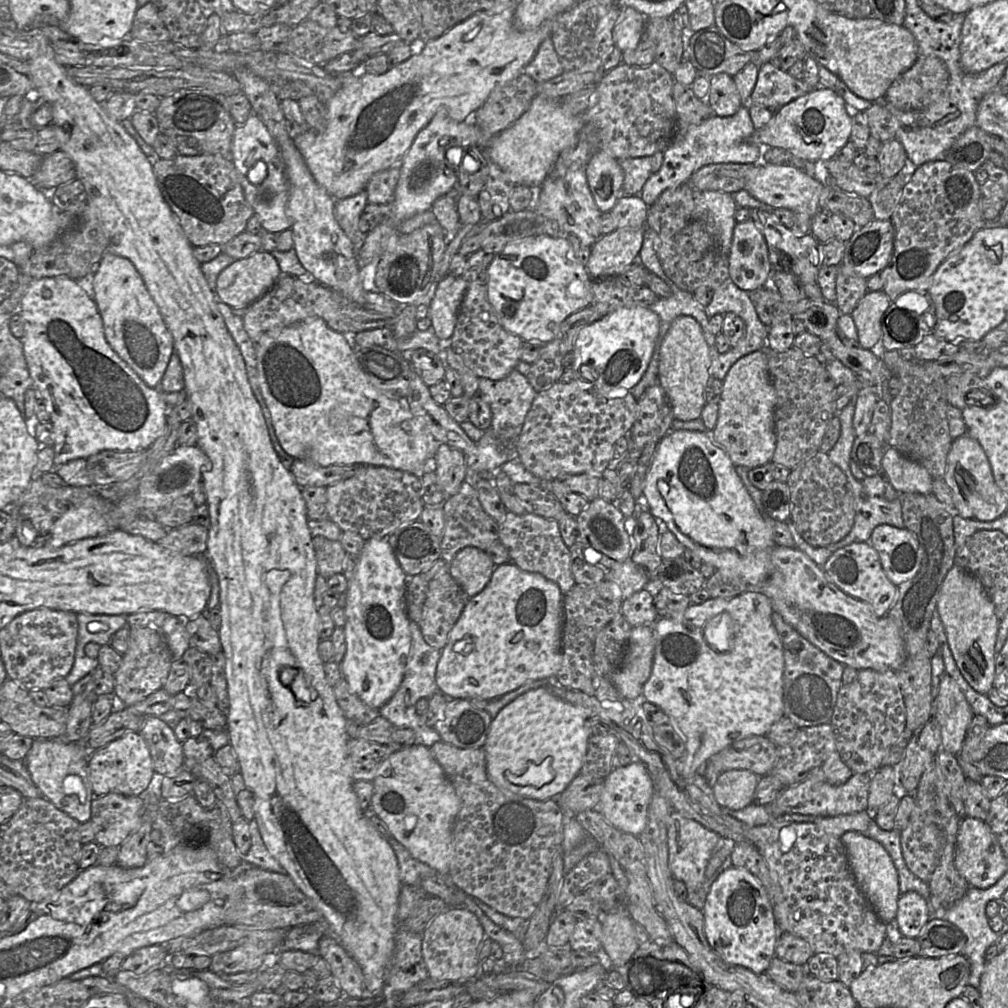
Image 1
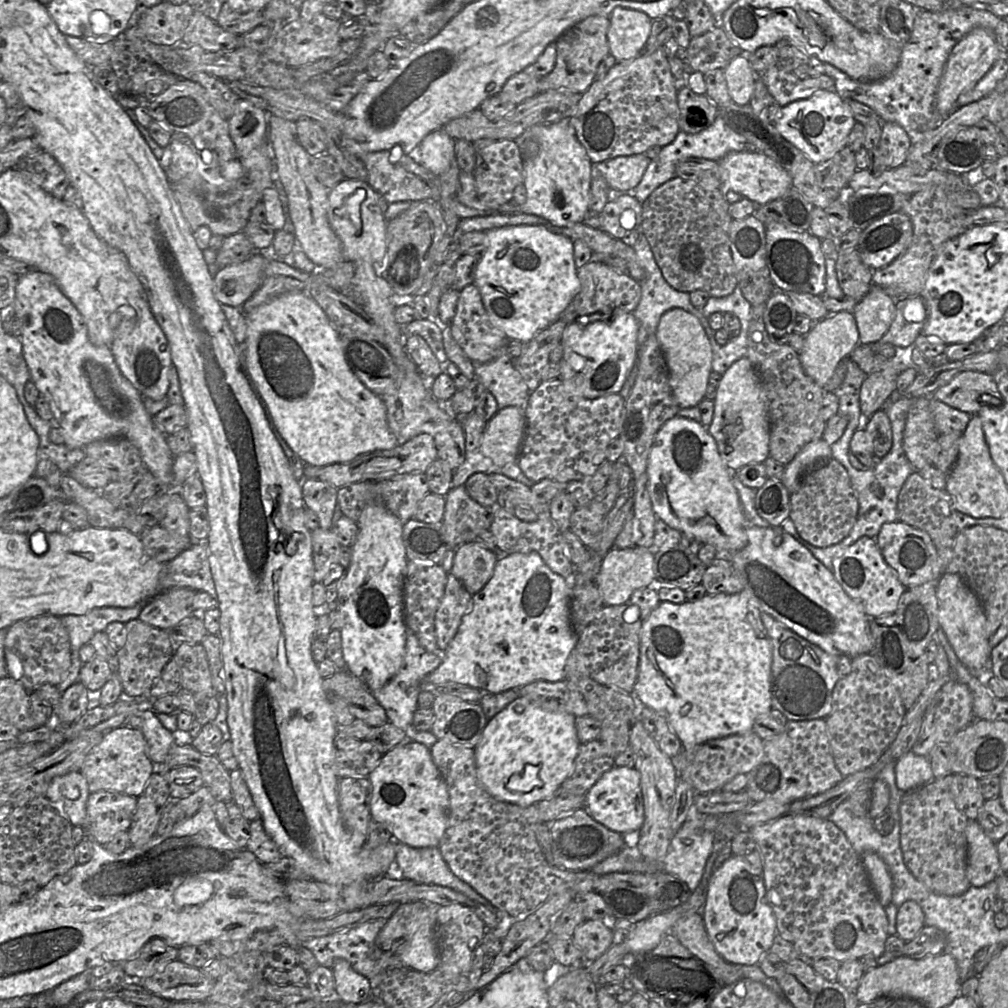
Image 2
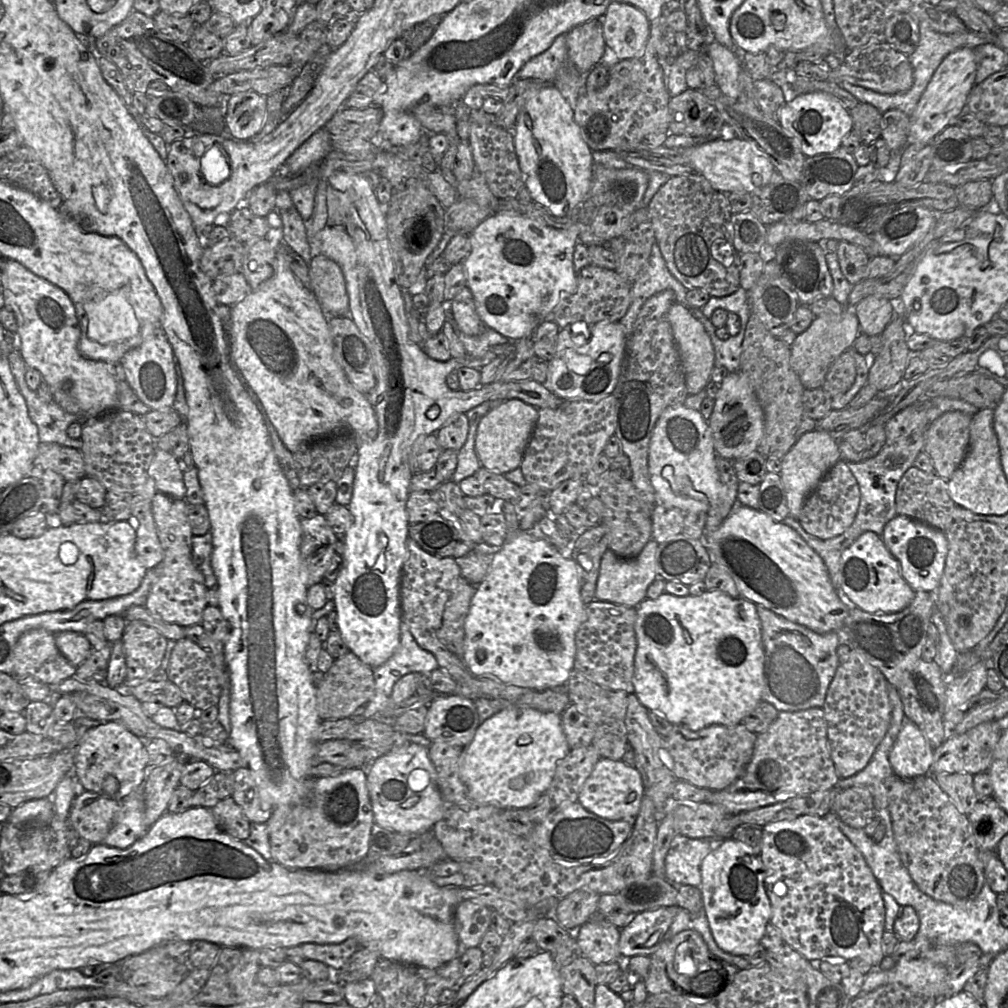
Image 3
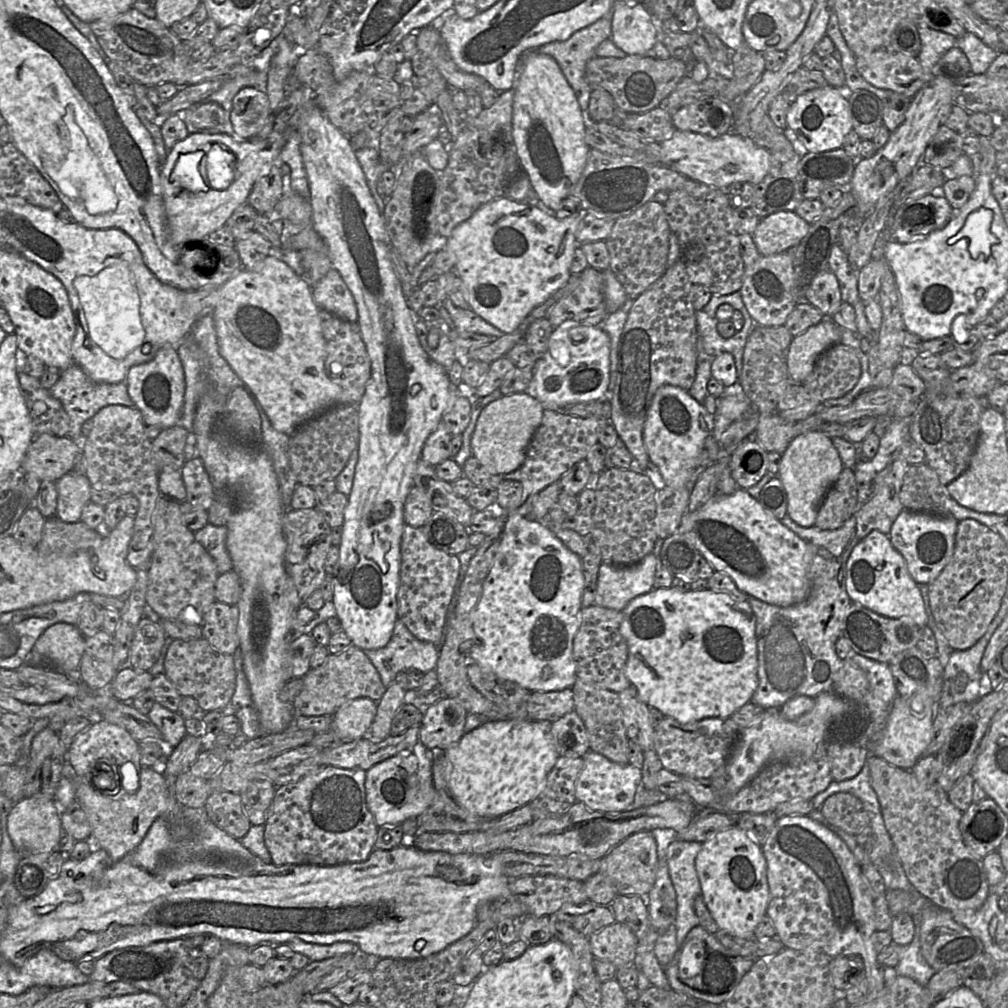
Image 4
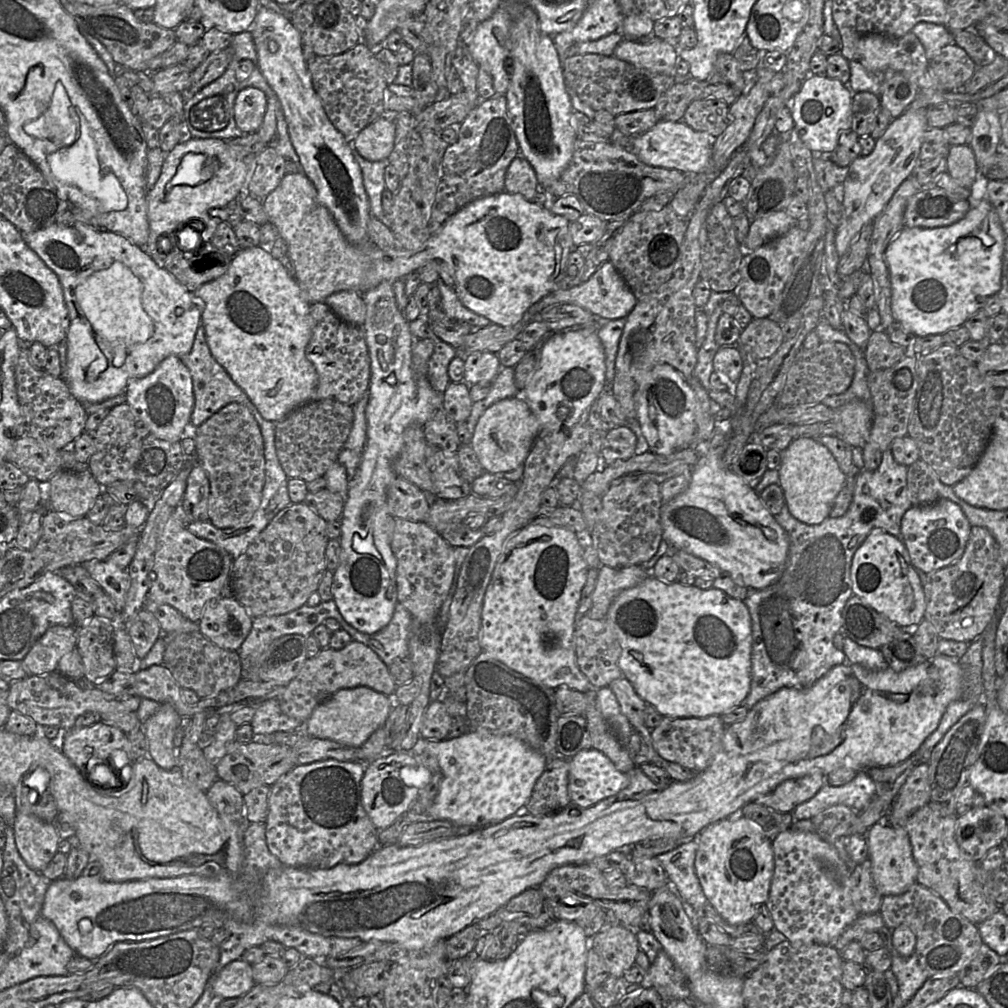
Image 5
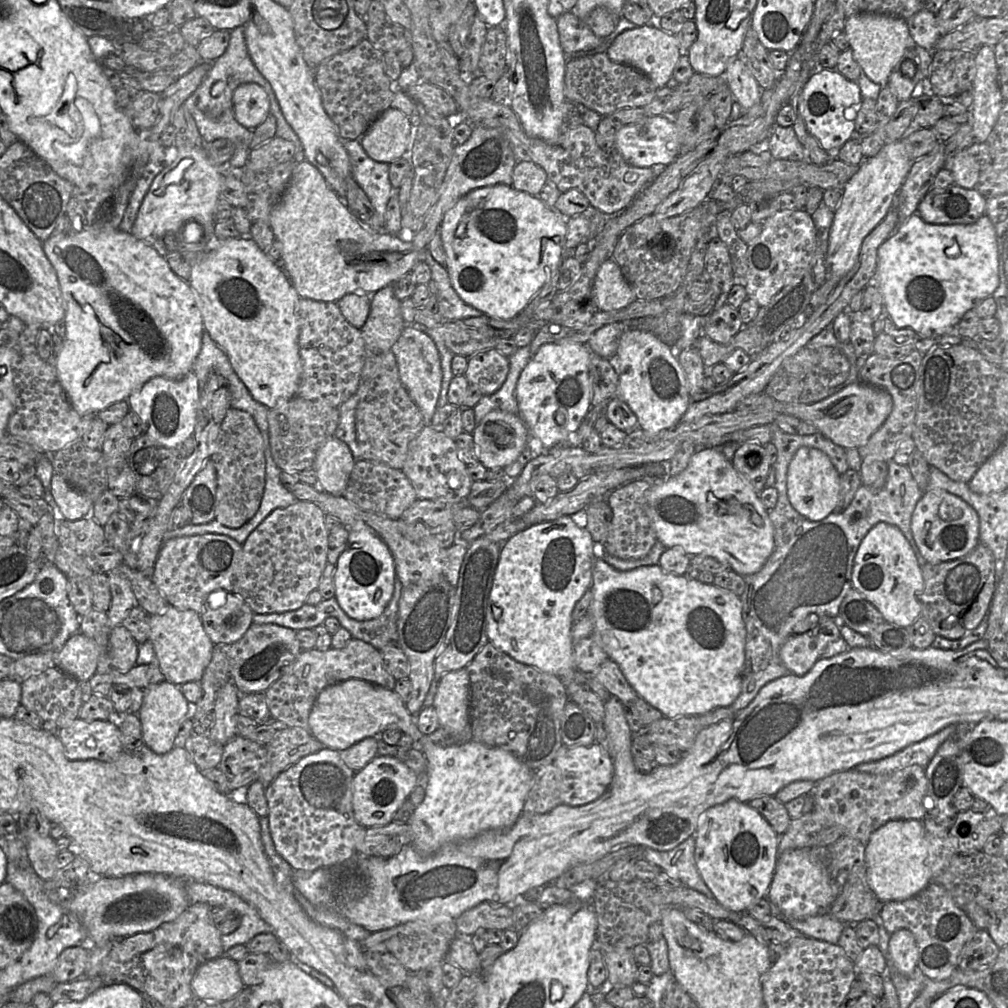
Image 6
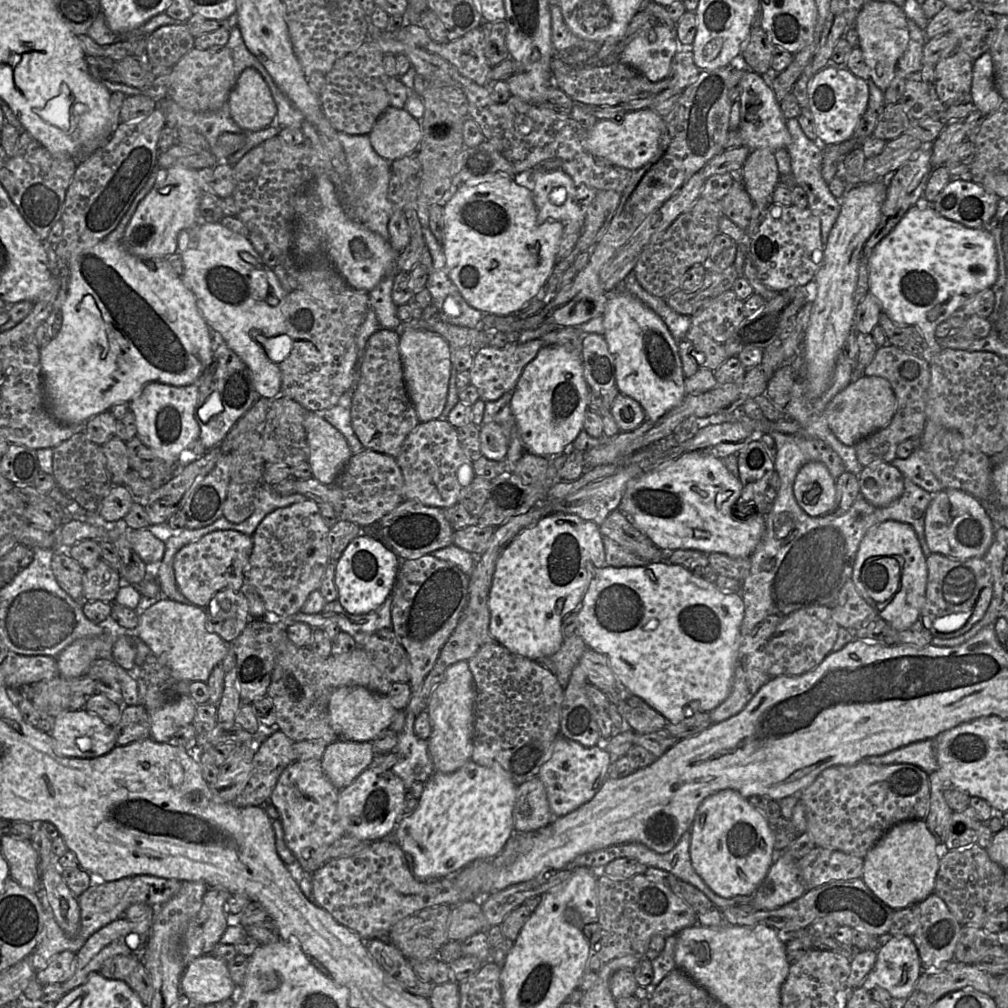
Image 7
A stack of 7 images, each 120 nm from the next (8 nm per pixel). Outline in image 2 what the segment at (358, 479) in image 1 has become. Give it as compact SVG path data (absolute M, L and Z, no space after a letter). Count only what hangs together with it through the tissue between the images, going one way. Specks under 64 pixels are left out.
M424 473L403 474L385 480L365 480L338 488L337 505L341 513L357 522L362 511L370 504L381 504L402 523L412 519L420 501L429 493L427 476Z

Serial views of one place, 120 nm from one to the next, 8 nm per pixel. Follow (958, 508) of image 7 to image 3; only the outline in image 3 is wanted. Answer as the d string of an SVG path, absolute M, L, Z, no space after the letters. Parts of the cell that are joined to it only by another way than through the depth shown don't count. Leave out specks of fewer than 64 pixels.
M896 515L884 527L882 540L890 553L899 562L903 579L914 591L935 591L941 581L947 552L946 534L927 524Z

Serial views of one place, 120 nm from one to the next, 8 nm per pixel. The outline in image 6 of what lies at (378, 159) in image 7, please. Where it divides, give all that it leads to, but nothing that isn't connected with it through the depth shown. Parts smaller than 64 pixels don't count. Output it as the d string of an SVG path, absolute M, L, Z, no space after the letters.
M343 140L351 162L352 176L372 203L385 228L387 204L394 192L389 179L389 163L377 162L363 149L360 140Z

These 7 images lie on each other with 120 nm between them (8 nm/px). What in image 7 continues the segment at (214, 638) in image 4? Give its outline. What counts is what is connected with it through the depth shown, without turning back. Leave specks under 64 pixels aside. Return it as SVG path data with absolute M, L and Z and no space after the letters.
M230 588L217 592L203 610L210 629L227 643L236 639L252 619L246 597L240 590Z

